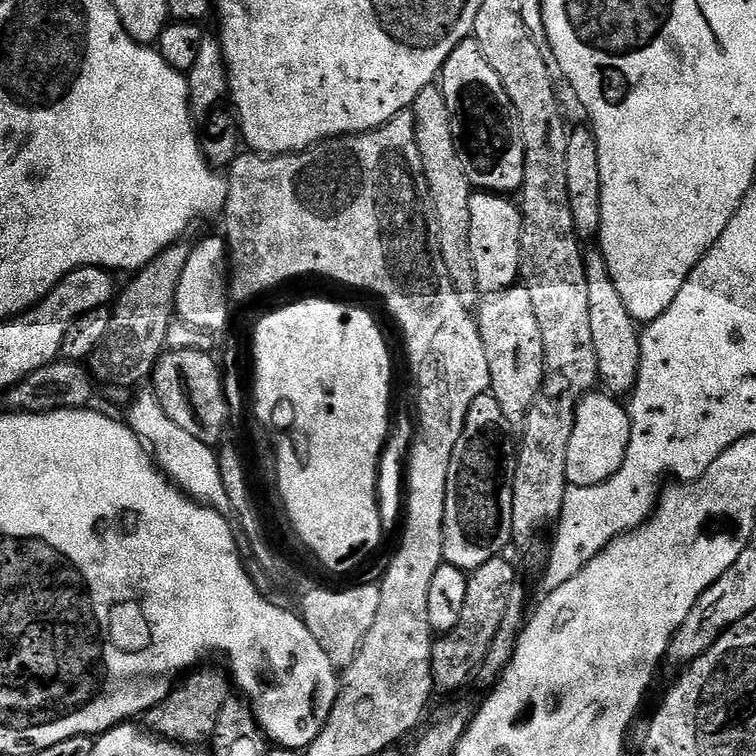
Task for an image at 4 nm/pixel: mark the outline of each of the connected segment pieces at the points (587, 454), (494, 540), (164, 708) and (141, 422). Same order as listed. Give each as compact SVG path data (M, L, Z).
M591 392L580 400L573 433L567 446L566 476L571 487L596 486L609 480L625 460L630 430L625 405L604 392Z
M492 395L480 396L470 406L458 446L450 454L450 474L446 478L446 506L444 507L444 563L460 568L466 574L478 570L485 562L501 555L507 544L513 543L512 515L514 494L512 474L514 471L514 444L508 441L510 425L502 414L502 406Z
M197 669L189 673L175 685L161 704L156 704L145 712L142 724L153 737L172 740L185 746L198 746L207 743L217 725L218 715L221 713L221 703L228 699L225 678L214 670Z
M151 390L139 392L135 393L136 401L133 402L128 416L126 415L126 423L132 429L132 433L150 449L159 471L191 499L207 504L209 508L227 509L226 486L222 486L217 453L211 447L198 442L193 435L186 434L186 431L166 414L166 410L162 410L155 392Z

